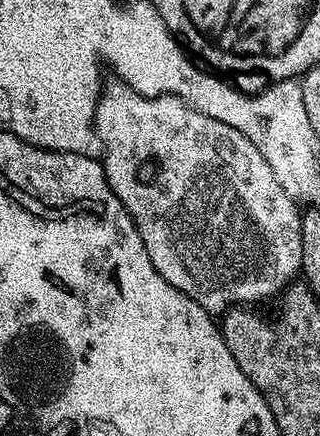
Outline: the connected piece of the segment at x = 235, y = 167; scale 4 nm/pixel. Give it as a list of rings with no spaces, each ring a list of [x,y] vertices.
[[[125,82],[114,83],[108,83],[102,89],[95,111],[95,129],[103,142],[101,163],[111,189],[137,226],[141,242],[145,242],[145,250],[149,250],[149,258],[153,266],[157,266],[161,278],[177,286],[177,290],[193,298],[193,302],[212,314],[222,314],[232,306],[255,306],[258,305],[258,300],[267,300],[270,296],[278,297],[300,275],[301,208],[289,194],[285,194],[285,190],[281,190],[281,182],[277,182],[273,170],[269,170],[269,162],[261,158],[261,150],[257,150],[257,146],[253,146],[253,142],[249,142],[249,138],[245,138],[241,130],[233,130],[233,126],[225,126],[225,122],[201,114],[196,108],[187,105],[180,96],[142,96]]]

